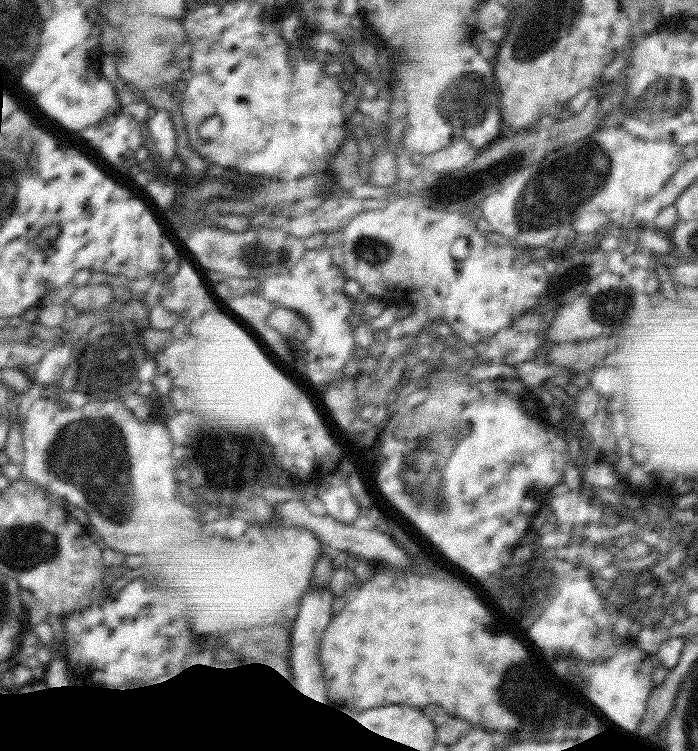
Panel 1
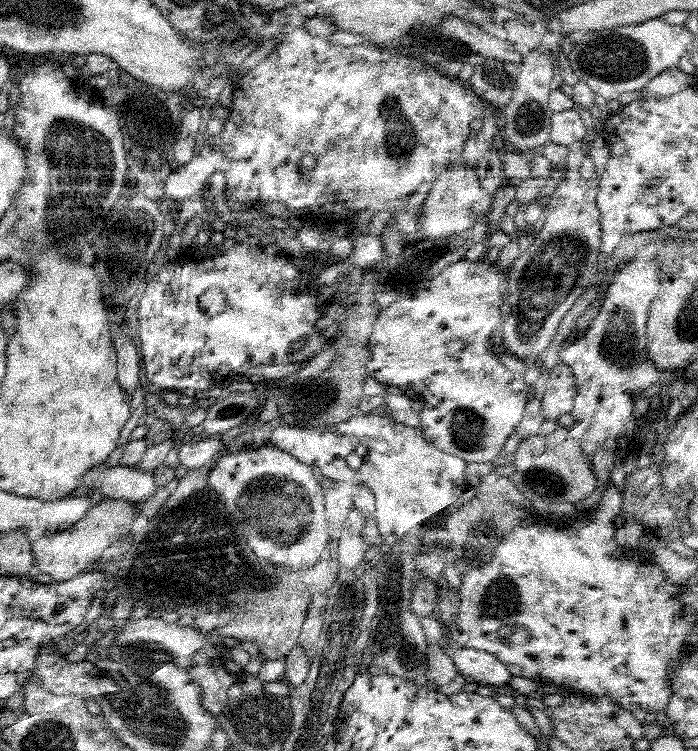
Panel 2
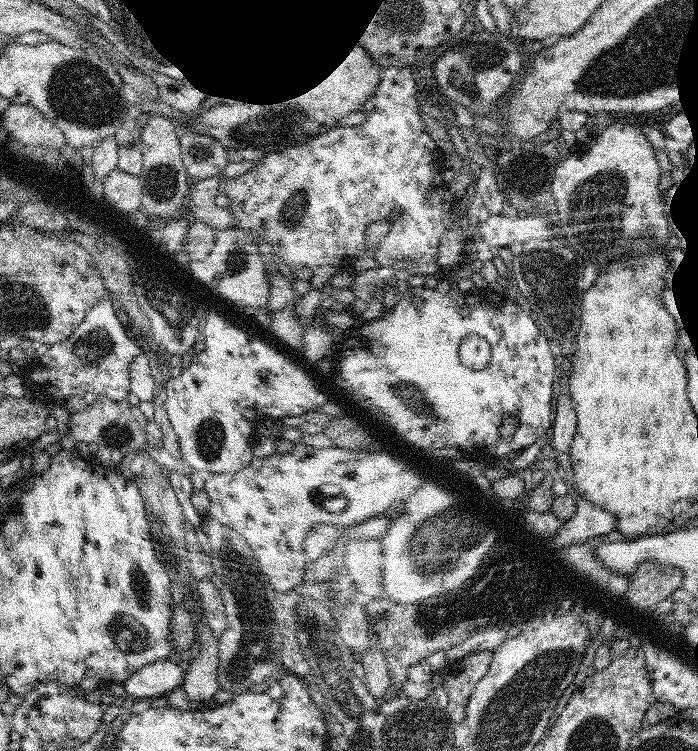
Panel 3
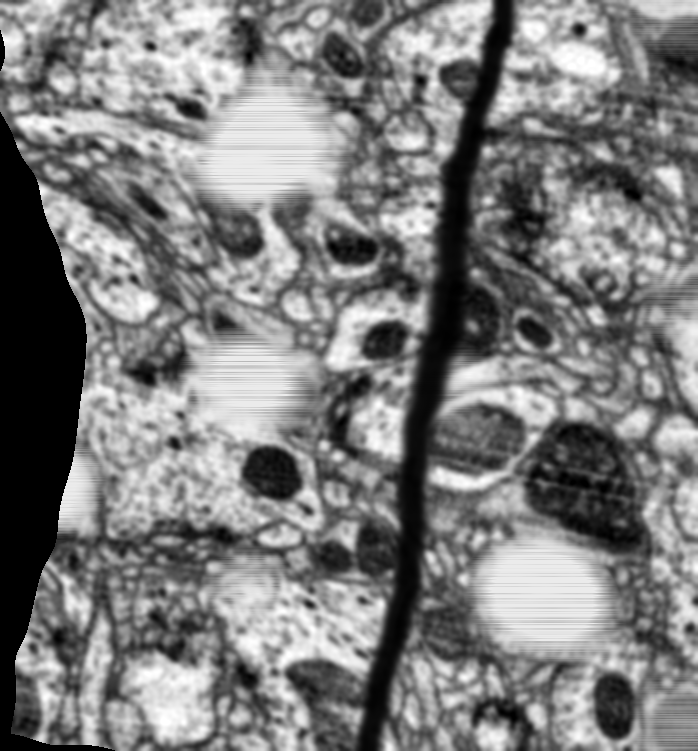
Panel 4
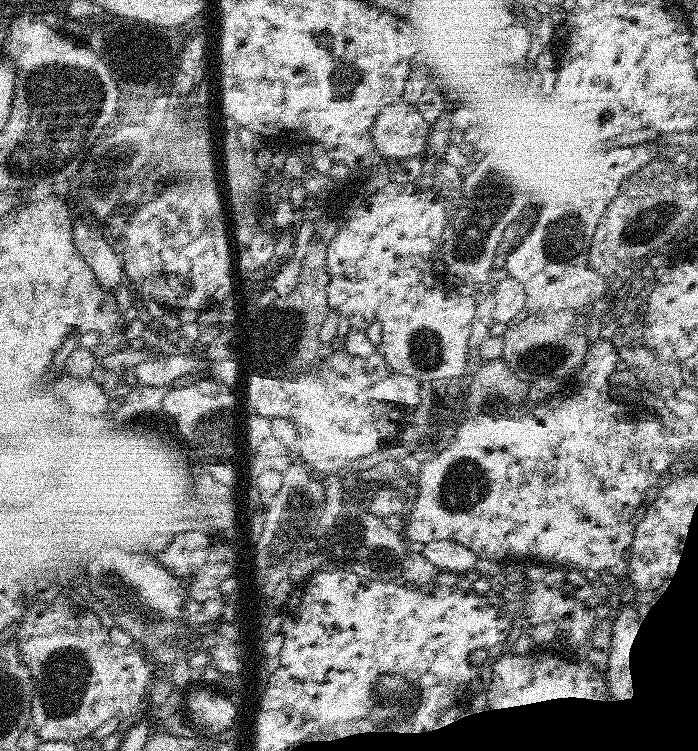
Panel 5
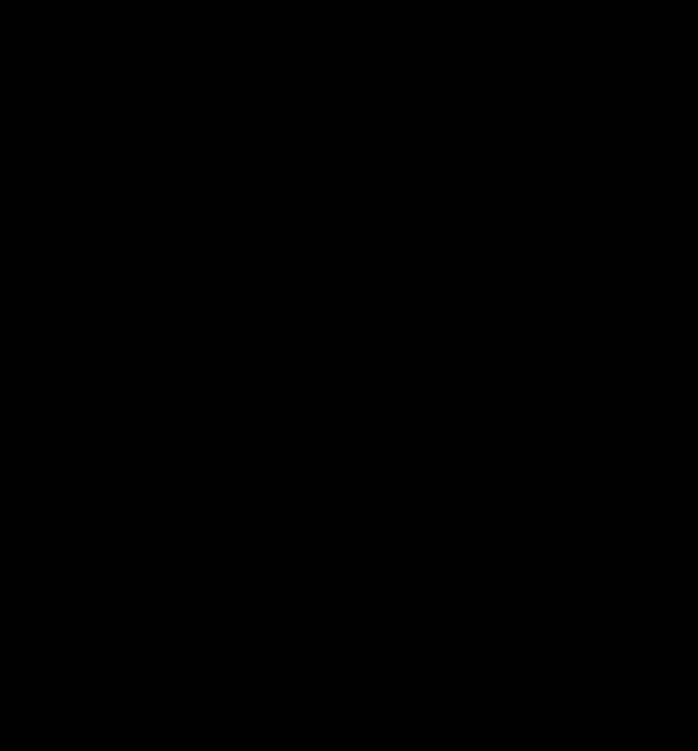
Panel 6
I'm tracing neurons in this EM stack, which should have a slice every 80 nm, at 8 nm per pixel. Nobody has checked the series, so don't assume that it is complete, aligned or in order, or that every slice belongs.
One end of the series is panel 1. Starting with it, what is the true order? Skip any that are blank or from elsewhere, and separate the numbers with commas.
1, 3, 2, 5, 4

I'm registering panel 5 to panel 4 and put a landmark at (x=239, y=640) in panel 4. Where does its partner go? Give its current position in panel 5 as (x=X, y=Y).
(x=477, y=668)

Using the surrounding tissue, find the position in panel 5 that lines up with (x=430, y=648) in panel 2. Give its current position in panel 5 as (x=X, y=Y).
(x=401, y=546)

